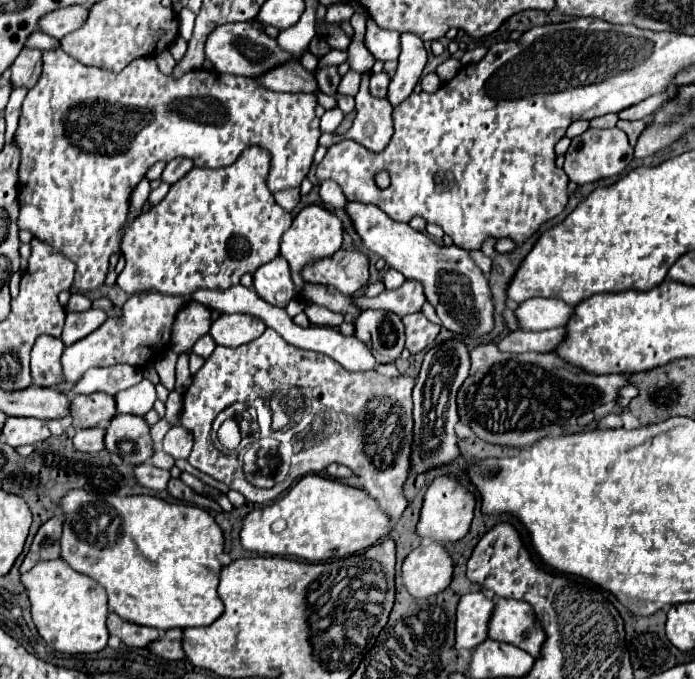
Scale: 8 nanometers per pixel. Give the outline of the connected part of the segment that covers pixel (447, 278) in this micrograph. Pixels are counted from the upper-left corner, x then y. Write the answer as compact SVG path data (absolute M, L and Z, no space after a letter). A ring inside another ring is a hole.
M348 202L346 212L362 238L362 244L386 260L406 278L420 280L428 302L436 308L442 326L464 336L482 336L492 330L492 300L486 276L472 262L470 254L458 246L438 246L426 234L414 230L410 224L390 220L378 206L364 202Z

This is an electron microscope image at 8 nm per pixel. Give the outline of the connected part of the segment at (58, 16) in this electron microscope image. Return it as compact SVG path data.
M88 6L58 8L54 12L44 14L38 20L38 30L60 40L62 36L66 36L66 32L74 32L74 28L82 26L82 20L86 20L86 12L88 12Z

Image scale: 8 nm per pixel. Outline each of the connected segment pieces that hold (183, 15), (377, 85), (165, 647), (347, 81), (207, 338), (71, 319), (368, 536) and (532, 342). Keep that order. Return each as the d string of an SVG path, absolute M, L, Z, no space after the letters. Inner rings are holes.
M184 7L179 13L179 35L187 42L192 37L195 19L196 15L187 7Z
M386 72L372 74L372 78L370 78L370 92L372 92L374 96L386 96L388 84L390 84L390 76L388 76Z
M172 628L172 630L166 630L160 636L160 640L154 640L154 644L150 642L148 650L162 656L162 658L168 658L168 660L182 660L184 652L182 652L180 640L182 640L180 628Z
M348 70L346 76L342 78L340 86L338 86L338 94L350 94L350 96L356 96L358 86L360 86L360 74L354 72L354 70Z
M204 334L204 336L194 344L192 352L194 352L194 354L198 354L198 356L202 356L202 358L208 358L208 356L212 354L212 350L214 350L214 348L216 348L214 338L212 338L210 334Z
M86 310L86 312L66 312L66 322L64 322L64 332L62 332L62 342L68 346L90 332L94 332L108 316L102 310Z
M306 474L294 488L286 492L286 496L246 514L240 530L240 544L244 550L256 554L322 562L370 548L388 534L388 526L390 518L380 512L376 500L372 500L364 490L322 478L318 474Z
M552 328L546 332L510 332L500 340L498 350L520 354L520 352L550 352L556 348L556 342L562 340L564 328Z

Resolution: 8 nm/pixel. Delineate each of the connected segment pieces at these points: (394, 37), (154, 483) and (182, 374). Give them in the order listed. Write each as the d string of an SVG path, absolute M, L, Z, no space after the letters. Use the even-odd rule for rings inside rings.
M366 16L366 46L376 60L396 60L400 56L400 32L382 30L370 16Z
M144 462L144 464L138 464L134 466L134 476L136 480L146 486L146 488L152 488L152 490L166 490L166 484L170 480L170 472L168 470L160 470L156 466L152 466L150 462Z
M182 353L178 356L176 363L175 390L180 394L183 394L191 382L192 375L189 370L189 355Z

